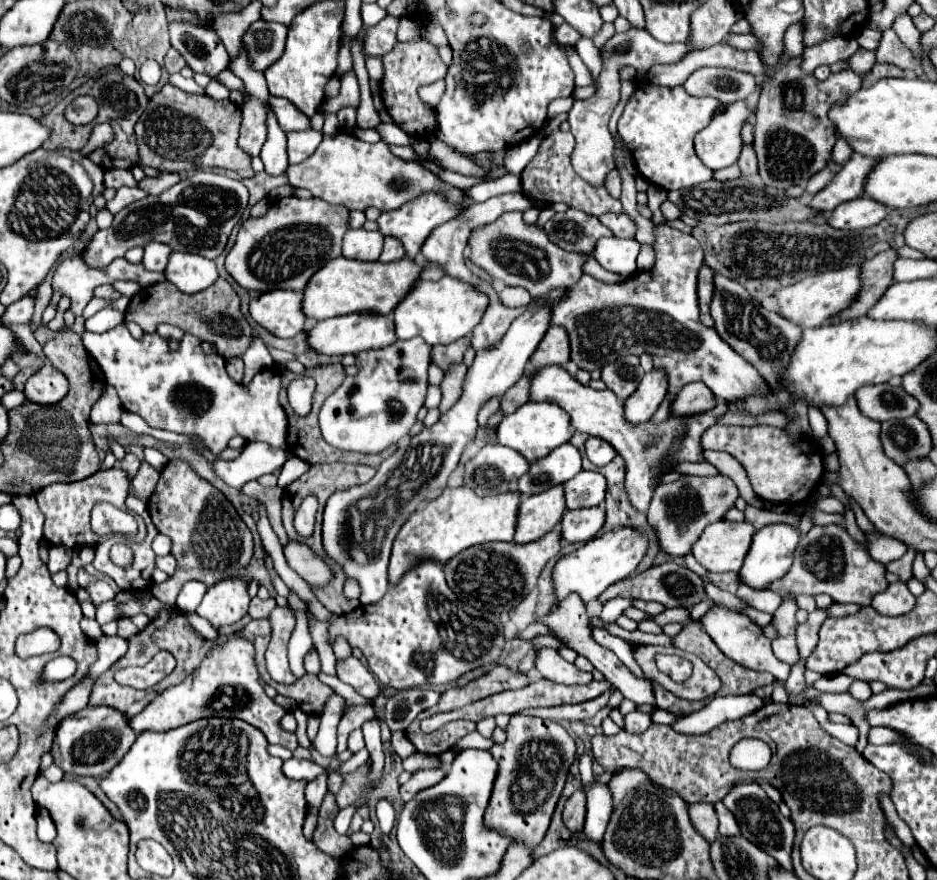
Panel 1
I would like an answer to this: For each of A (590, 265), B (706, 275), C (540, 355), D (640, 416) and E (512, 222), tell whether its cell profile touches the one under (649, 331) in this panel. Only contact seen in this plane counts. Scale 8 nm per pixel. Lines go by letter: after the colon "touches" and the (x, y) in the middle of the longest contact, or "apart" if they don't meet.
A: touches (602, 281)
B: touches (697, 300)
C: touches (567, 337)
D: touches (666, 376)
E: touches (576, 282)

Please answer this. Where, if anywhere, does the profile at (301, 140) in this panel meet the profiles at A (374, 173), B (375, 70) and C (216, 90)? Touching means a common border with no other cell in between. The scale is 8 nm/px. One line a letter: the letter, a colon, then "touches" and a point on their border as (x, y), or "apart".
A: touches (311, 154)
B: apart
C: apart

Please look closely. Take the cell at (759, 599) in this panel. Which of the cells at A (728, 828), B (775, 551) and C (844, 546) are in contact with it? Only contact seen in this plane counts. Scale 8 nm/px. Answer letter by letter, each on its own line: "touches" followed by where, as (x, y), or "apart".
A: apart
B: touches (752, 588)
C: touches (775, 592)

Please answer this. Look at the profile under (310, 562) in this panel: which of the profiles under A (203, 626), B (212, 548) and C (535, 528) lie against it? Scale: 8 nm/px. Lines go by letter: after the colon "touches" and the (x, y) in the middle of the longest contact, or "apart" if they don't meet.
A: apart
B: apart
C: apart

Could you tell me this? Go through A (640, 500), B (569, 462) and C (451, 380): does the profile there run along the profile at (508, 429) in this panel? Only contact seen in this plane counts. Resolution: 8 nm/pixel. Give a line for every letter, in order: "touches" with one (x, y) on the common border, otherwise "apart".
A: touches (558, 406)
B: touches (550, 452)
C: apart

